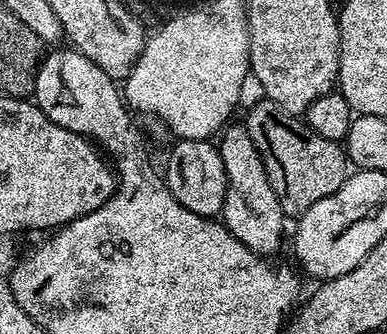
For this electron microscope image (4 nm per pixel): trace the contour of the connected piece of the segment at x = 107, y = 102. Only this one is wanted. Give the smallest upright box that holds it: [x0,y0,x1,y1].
[34,49,140,141]

